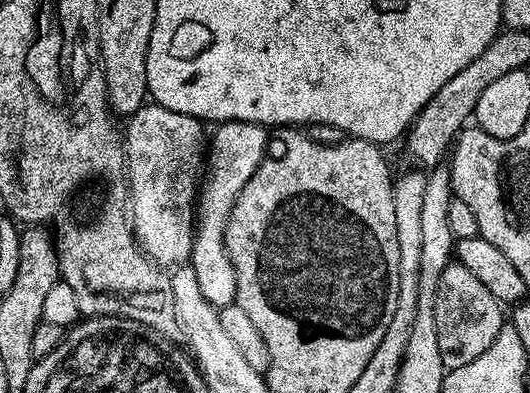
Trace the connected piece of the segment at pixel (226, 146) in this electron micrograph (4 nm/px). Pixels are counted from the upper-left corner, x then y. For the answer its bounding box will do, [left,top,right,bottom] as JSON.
[191,120,267,309]

